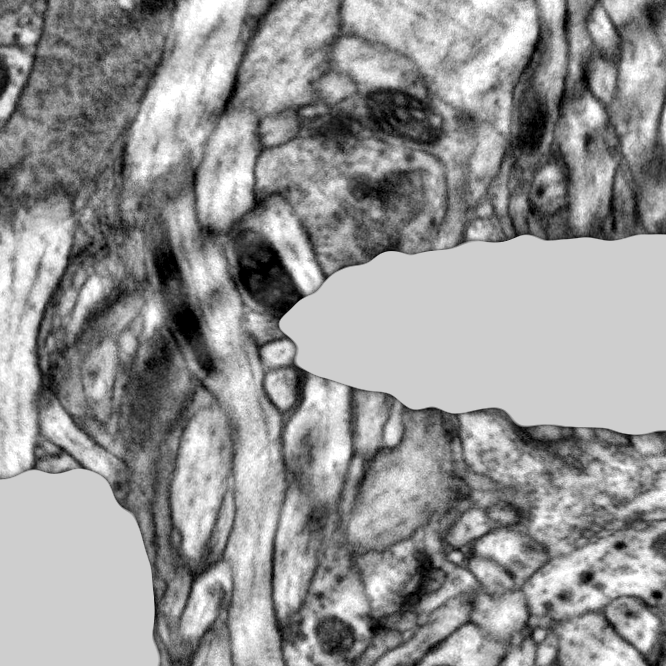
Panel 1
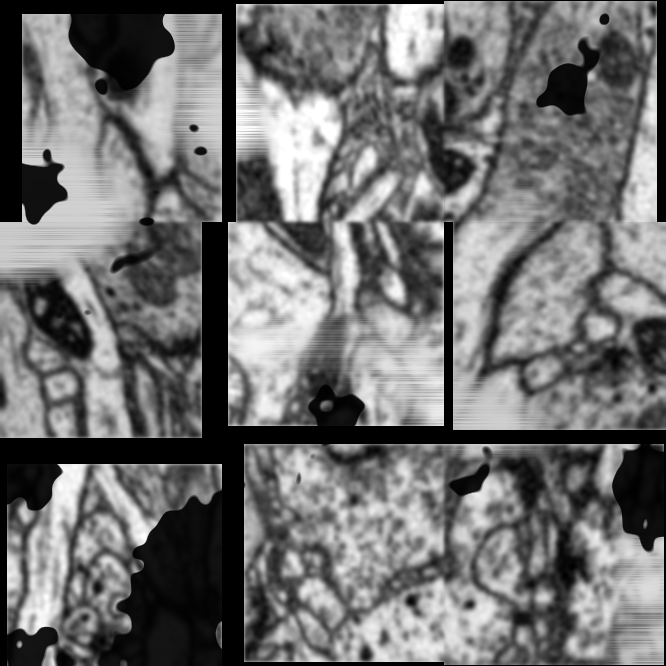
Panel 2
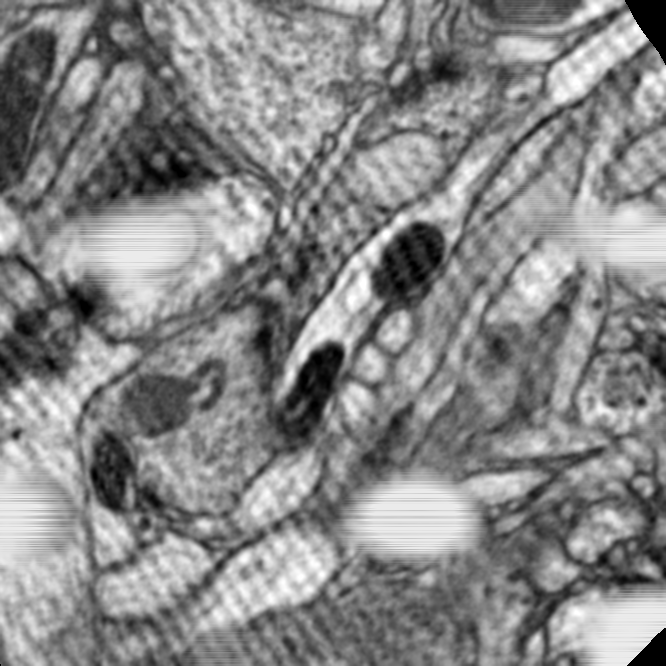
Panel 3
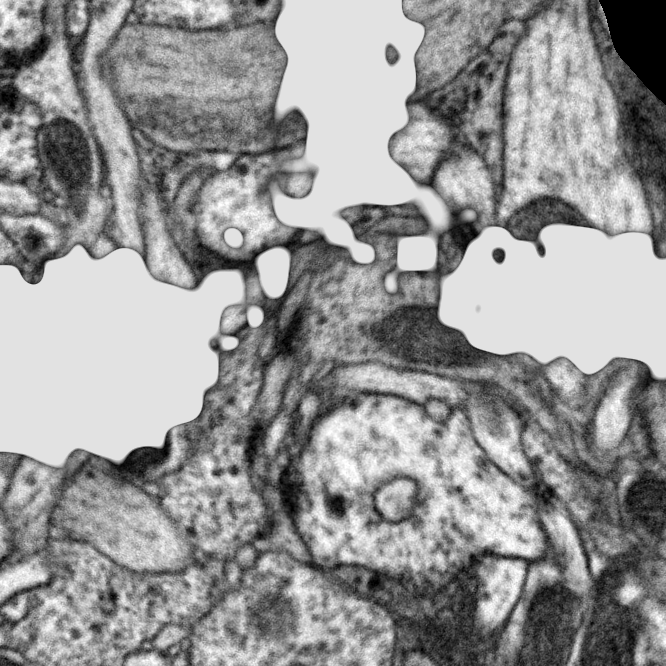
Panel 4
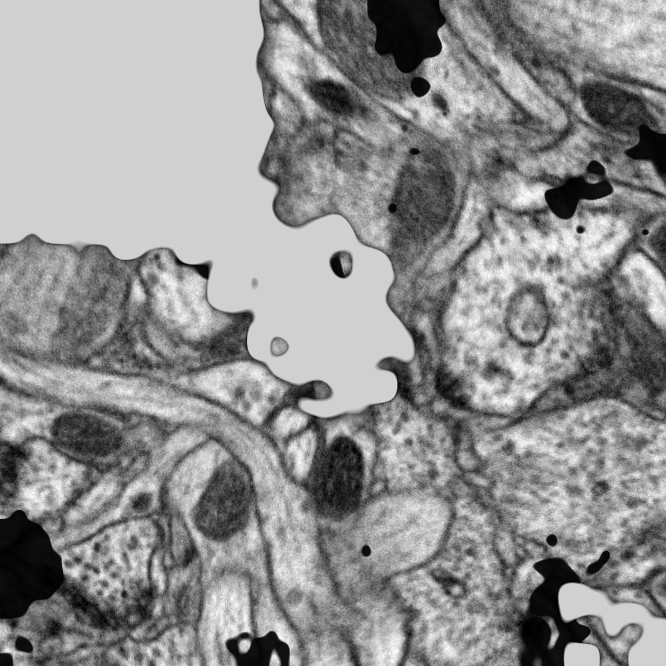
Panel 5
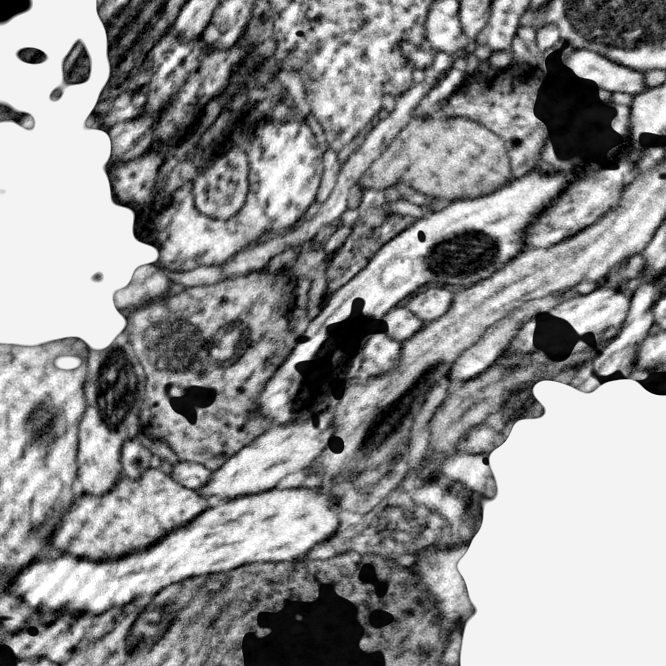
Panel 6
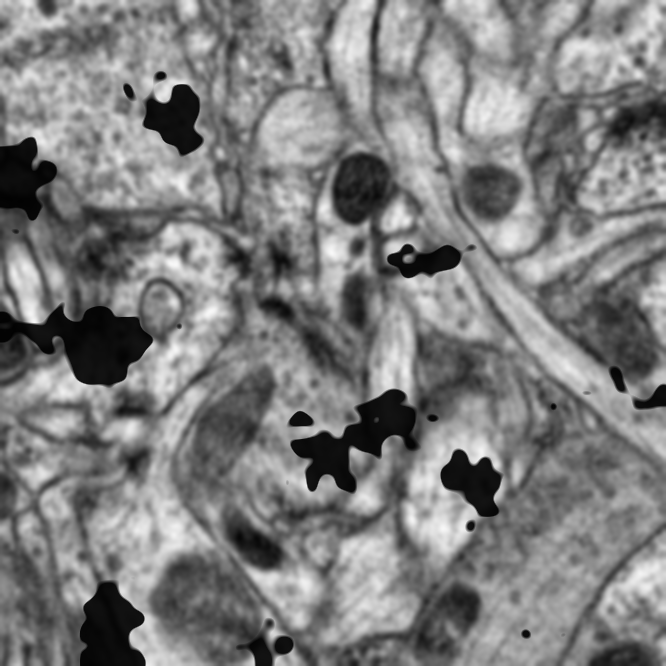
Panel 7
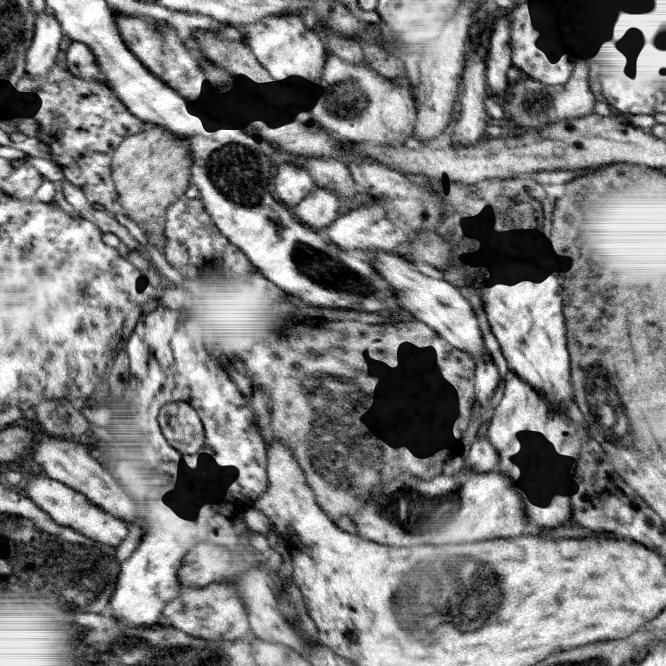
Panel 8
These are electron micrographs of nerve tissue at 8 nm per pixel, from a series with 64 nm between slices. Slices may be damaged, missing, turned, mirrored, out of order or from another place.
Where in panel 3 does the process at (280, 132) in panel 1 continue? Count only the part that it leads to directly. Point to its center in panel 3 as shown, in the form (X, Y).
(201, 527)

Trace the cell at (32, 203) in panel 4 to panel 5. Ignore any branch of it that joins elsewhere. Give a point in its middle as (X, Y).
(91, 502)

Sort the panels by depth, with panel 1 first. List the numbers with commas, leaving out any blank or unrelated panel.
1, 2, 6, 3, 8, 7, 5, 4

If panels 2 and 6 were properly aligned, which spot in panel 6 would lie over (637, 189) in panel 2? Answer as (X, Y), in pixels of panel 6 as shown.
(253, 554)

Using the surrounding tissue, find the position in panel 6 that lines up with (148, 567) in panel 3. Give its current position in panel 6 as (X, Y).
(134, 504)

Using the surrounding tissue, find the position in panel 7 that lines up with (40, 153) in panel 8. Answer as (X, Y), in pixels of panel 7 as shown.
(230, 36)

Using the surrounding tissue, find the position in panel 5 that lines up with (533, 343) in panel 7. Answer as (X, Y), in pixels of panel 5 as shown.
(163, 392)

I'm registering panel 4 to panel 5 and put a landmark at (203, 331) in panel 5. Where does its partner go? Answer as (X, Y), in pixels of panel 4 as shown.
(215, 232)

